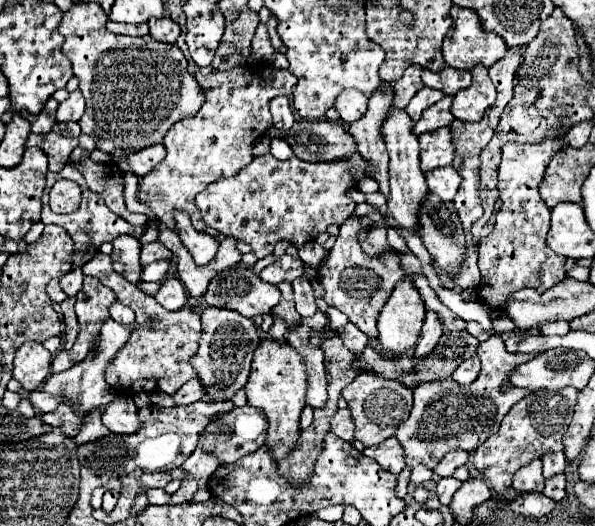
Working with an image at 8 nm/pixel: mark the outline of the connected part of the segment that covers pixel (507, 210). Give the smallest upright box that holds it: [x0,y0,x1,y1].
[477,134,567,310]

